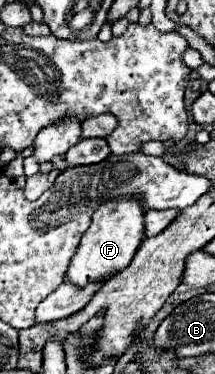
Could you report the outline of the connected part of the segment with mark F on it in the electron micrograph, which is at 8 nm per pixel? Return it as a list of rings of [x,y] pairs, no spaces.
[[[120,197],[102,203],[92,215],[92,225],[82,235],[80,247],[70,261],[66,279],[76,285],[86,285],[88,281],[110,277],[128,267],[144,241],[144,213],[146,211],[142,209],[142,201],[138,197]]]

